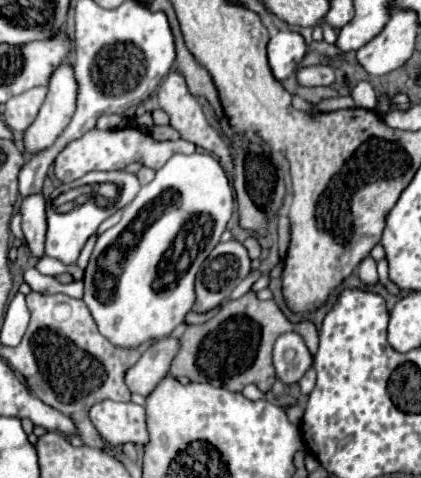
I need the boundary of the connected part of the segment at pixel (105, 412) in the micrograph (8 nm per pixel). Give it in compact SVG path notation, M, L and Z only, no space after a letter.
M97 402L89 410L89 418L103 440L109 446L117 448L125 442L147 444L147 426L145 426L145 408L133 402Z

